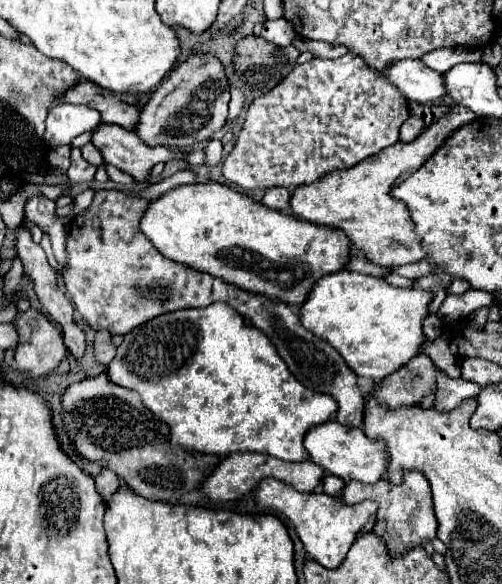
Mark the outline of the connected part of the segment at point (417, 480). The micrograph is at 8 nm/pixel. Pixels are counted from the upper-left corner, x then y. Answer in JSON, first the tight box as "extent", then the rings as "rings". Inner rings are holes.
{"extent":[340,472,436,554],"rings":[[[406,472],[402,484],[392,484],[388,480],[378,480],[374,484],[360,484],[360,482],[348,482],[340,494],[340,500],[346,504],[358,504],[362,500],[376,500],[378,502],[378,520],[374,526],[374,532],[384,538],[388,544],[388,550],[392,554],[404,554],[408,548],[414,548],[422,544],[424,540],[436,538],[436,518],[432,508],[432,492],[426,476],[422,472]]]}

